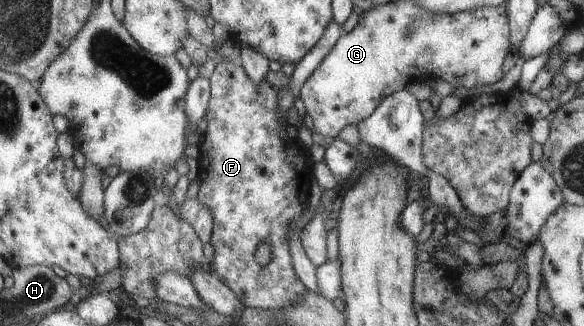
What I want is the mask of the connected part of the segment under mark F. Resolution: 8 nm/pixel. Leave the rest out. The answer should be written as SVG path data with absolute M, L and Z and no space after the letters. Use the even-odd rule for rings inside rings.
M226 60L215 65L208 81L211 95L203 115L207 127L194 154L199 163L197 199L213 215L213 232L208 240L214 254L211 273L235 293L244 307L287 309L297 303L306 289L294 273L287 233L291 221L301 215L305 201L309 201L310 185L314 183L310 149L293 139L287 126L283 127L279 121L278 90L274 86L265 80L255 85L241 66ZM261 242L267 243L271 250L271 259L265 265L258 265L253 259L253 252Z

